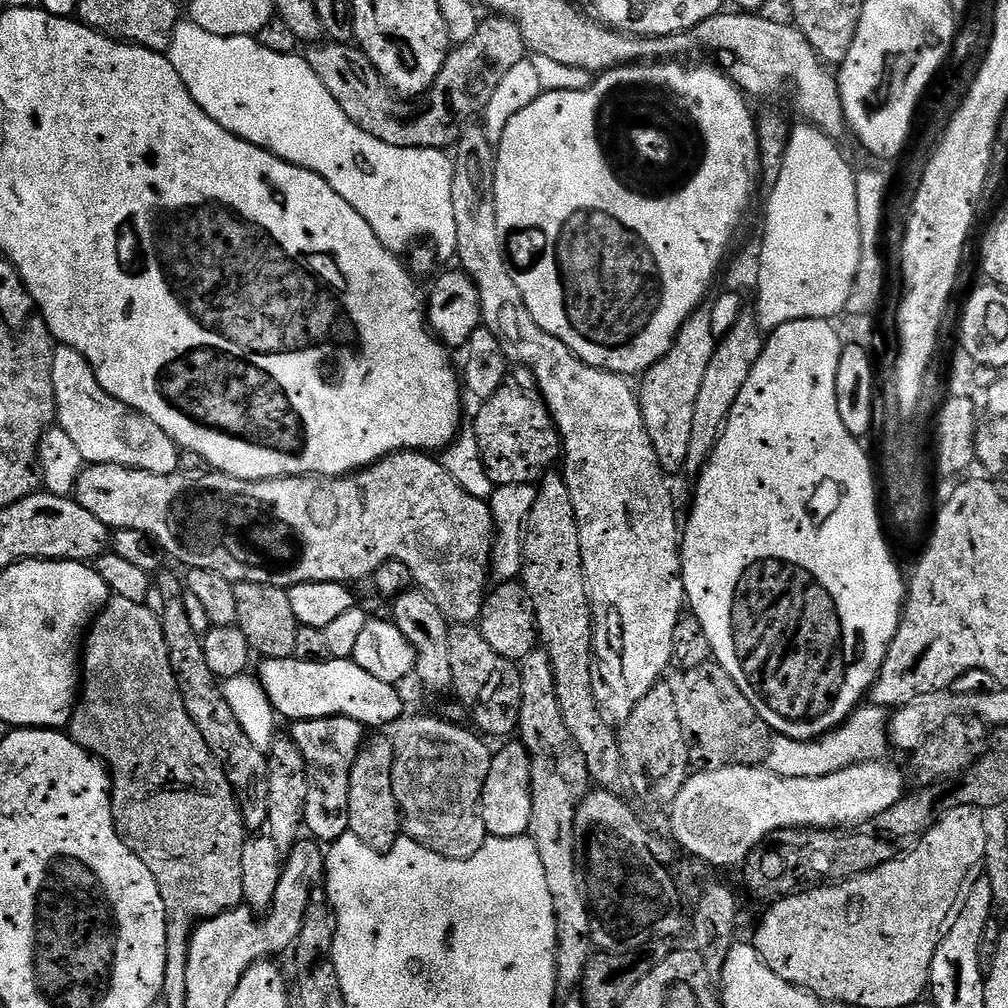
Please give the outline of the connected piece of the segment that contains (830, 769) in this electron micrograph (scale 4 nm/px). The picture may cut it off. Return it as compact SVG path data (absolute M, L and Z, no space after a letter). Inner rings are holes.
M861 706L839 728L814 740L791 740L776 736L770 749L771 771L790 778L822 778L851 764L880 762L890 752L888 739L889 713L875 706Z

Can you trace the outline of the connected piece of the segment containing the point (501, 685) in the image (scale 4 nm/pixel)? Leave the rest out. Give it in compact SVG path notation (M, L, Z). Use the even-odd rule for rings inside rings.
M452 624L448 630L448 641L455 699L464 705L470 720L472 716L473 722L477 724L475 727L485 737L508 736L511 732L513 735L519 729L522 710L519 667L513 661L502 658L502 654L494 654L490 642L482 638L479 627L470 624Z

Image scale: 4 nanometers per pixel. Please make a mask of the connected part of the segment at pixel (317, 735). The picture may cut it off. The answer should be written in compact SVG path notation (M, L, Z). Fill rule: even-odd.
M331 716L317 720L297 720L291 728L292 741L296 743L298 750L302 750L302 758L306 758L308 771L308 793L304 815L307 835L317 842L331 842L349 835L350 774L356 761L356 754L366 740L364 725L354 722L354 718Z

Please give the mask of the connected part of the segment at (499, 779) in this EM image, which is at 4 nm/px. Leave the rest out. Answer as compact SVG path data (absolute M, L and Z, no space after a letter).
M519 742L495 749L490 762L490 774L486 774L486 786L480 799L480 817L489 837L514 838L527 833L532 813L532 779L530 758Z

